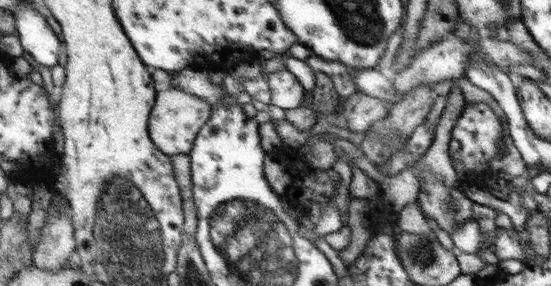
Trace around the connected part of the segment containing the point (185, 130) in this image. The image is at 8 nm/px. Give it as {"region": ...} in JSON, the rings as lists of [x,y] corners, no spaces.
{"region":[[[172,86],[171,89],[158,93],[157,106],[150,119],[151,136],[156,145],[171,157],[178,154],[191,155],[197,147],[202,129],[212,114],[213,108],[206,99]]]}

